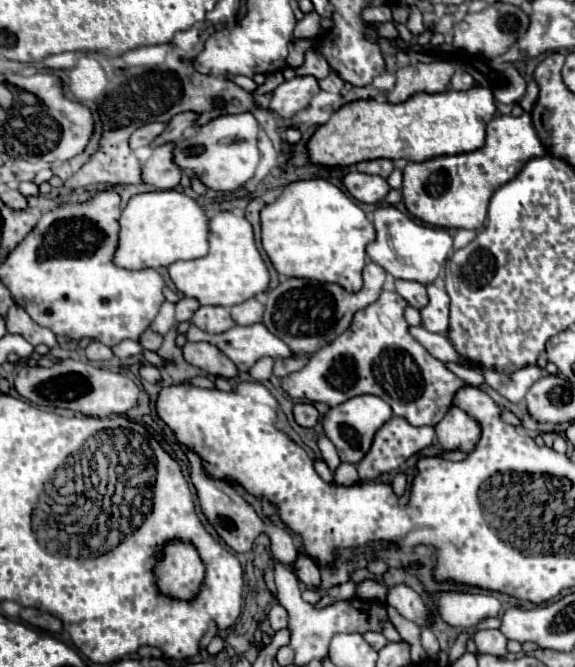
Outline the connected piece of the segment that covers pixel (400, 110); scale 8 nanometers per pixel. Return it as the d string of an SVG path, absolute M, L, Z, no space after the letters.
M475 86L465 92L421 92L399 104L359 100L341 106L323 126L313 132L307 142L307 154L317 166L347 168L377 158L405 158L409 162L423 162L435 156L473 152L485 144L485 126L493 114L493 94L483 86Z

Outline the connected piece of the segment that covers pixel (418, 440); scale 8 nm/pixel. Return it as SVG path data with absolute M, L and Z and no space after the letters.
M393 416L387 424L383 424L383 428L379 428L379 432L375 434L375 440L373 440L373 446L371 446L371 452L357 464L357 470L359 470L359 478L363 482L369 482L369 480L375 480L379 478L381 474L387 474L387 472L393 472L397 470L405 460L409 460L411 456L415 456L417 452L421 452L423 448L431 446L433 440L435 440L435 428L433 426L409 426L403 418L397 418Z

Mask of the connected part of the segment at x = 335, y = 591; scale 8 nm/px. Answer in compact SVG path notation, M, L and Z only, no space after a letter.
M345 582L341 586L335 586L331 590L327 590L327 596L317 604L317 606L325 606L325 604L331 604L335 600L353 600L355 598L355 584L353 582Z

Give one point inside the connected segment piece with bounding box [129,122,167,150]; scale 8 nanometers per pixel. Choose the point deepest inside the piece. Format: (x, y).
(146, 135)

